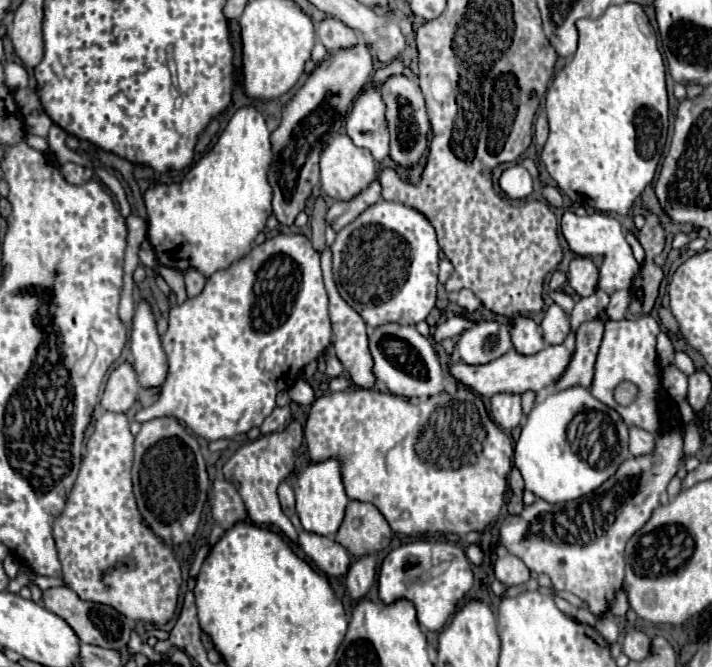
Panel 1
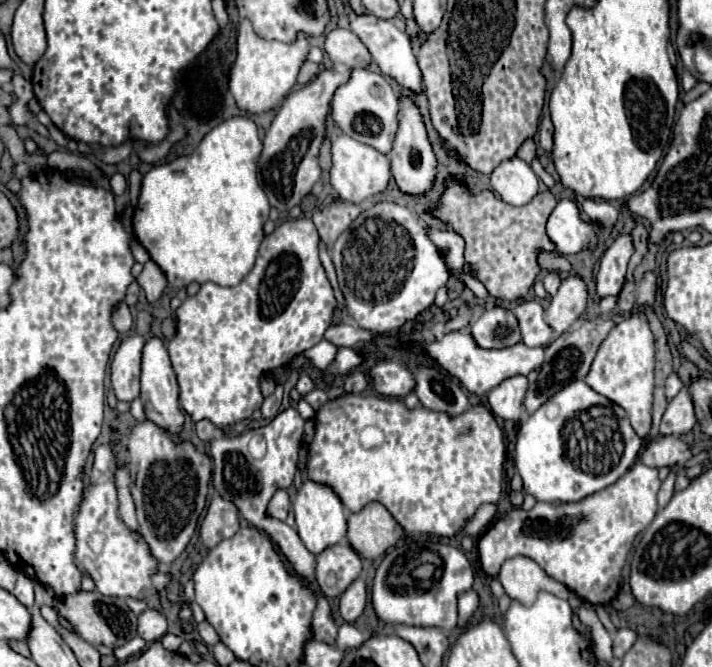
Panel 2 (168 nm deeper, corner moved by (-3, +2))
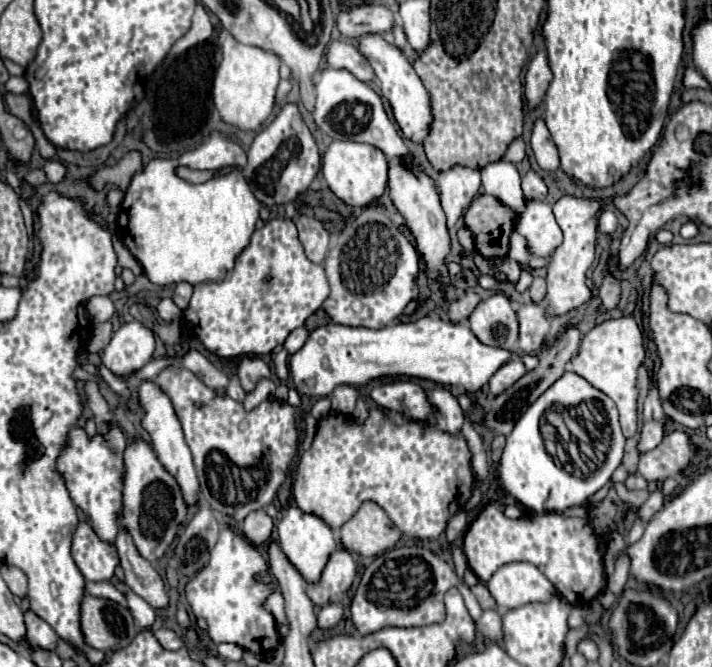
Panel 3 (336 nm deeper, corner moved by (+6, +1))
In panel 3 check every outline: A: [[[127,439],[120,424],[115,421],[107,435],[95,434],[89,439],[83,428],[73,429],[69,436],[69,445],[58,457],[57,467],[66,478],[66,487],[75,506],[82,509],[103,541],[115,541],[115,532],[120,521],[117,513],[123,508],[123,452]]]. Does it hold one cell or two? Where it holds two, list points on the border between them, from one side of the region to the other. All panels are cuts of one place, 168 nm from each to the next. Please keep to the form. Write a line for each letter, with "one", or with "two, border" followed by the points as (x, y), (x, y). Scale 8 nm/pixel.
A: one

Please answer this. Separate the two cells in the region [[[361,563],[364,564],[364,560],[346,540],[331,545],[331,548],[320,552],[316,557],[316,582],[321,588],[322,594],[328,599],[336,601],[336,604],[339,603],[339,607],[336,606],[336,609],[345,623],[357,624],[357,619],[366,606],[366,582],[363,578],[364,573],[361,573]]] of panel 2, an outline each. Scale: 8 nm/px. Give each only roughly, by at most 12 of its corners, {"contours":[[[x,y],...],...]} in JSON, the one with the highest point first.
{"contours":[[[346,540],[320,552],[322,594],[338,600],[363,576],[364,560]],[[352,582],[336,609],[345,623],[357,624],[366,606],[366,582]]]}

